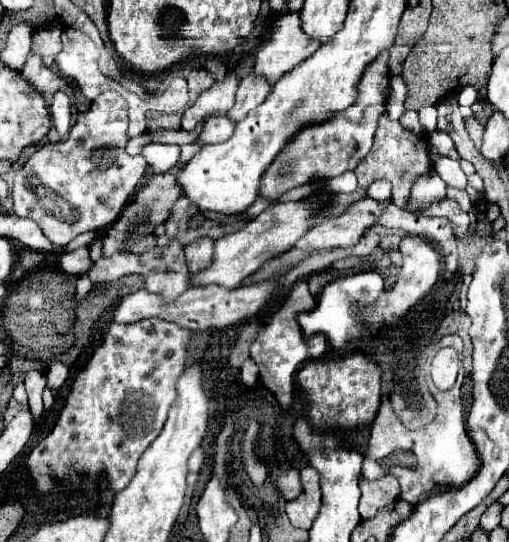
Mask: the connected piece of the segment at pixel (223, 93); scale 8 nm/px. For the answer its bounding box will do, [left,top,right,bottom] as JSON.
[183,74,239,130]

